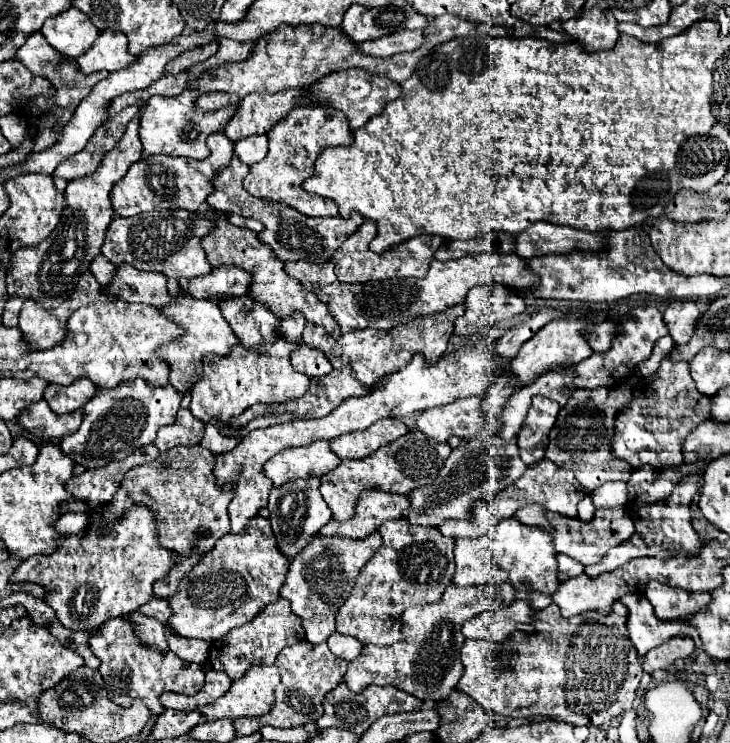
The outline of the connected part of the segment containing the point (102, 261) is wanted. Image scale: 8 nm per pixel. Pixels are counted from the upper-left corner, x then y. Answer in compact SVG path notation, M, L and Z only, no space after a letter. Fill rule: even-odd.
M98 255L90 265L90 273L96 277L100 287L106 287L106 283L110 283L110 279L114 277L114 271L116 271L116 265L110 263L104 255Z

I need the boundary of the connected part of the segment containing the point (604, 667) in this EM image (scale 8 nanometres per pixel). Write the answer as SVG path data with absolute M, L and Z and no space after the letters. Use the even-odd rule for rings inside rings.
M620 601L614 605L614 611L610 615L606 615L606 617L604 615L596 615L596 613L586 613L586 615L576 615L576 617L564 619L564 617L560 617L558 607L550 605L548 609L540 611L538 619L534 621L534 627L538 629L536 635L526 635L522 631L514 631L514 635L510 635L510 639L504 639L502 643L494 643L494 641L488 641L488 639L466 639L464 645L462 645L462 651L460 651L464 673L462 673L460 681L458 681L458 689L462 693L466 693L468 697L472 697L474 701L478 701L484 709L488 709L492 713L498 713L498 715L506 715L506 717L522 717L522 719L546 717L546 719L556 719L556 721L564 721L564 723L570 723L570 725L588 725L588 727L602 725L604 721L614 719L620 713L632 709L632 701L636 697L636 689L638 689L642 673L644 673L642 671L642 663L640 663L640 659L638 659L638 655L634 651L634 645L628 639L626 619L628 619L628 611Z

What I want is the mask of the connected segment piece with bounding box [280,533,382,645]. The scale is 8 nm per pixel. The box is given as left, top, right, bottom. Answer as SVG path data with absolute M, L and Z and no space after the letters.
M372 533L366 539L352 541L342 537L314 537L310 547L306 547L290 565L286 583L280 589L280 597L292 603L292 611L302 619L306 631L306 641L312 645L324 643L334 633L334 617L338 607L348 599L360 569L382 545L382 537Z

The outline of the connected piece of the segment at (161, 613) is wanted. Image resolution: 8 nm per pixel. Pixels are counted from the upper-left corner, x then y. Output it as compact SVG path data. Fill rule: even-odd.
M152 599L146 605L142 605L138 611L142 611L144 615L150 615L154 619L158 619L160 623L166 623L170 607L168 607L168 599Z

